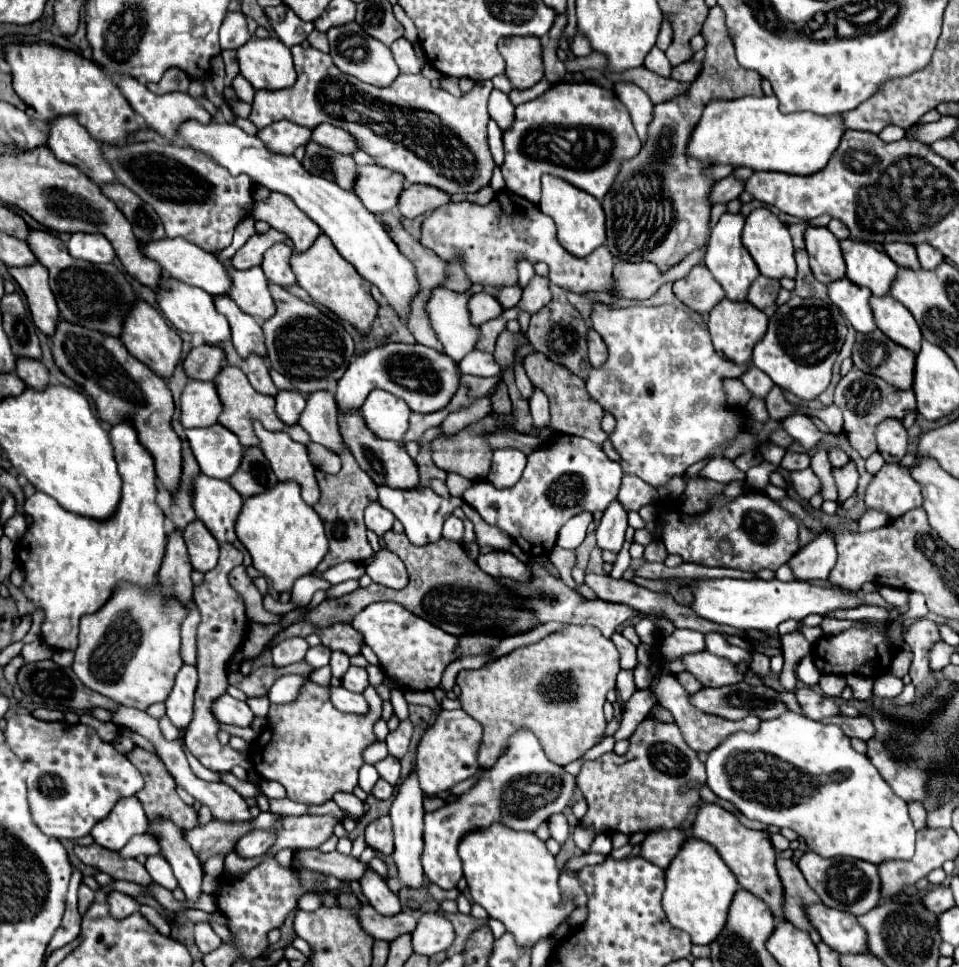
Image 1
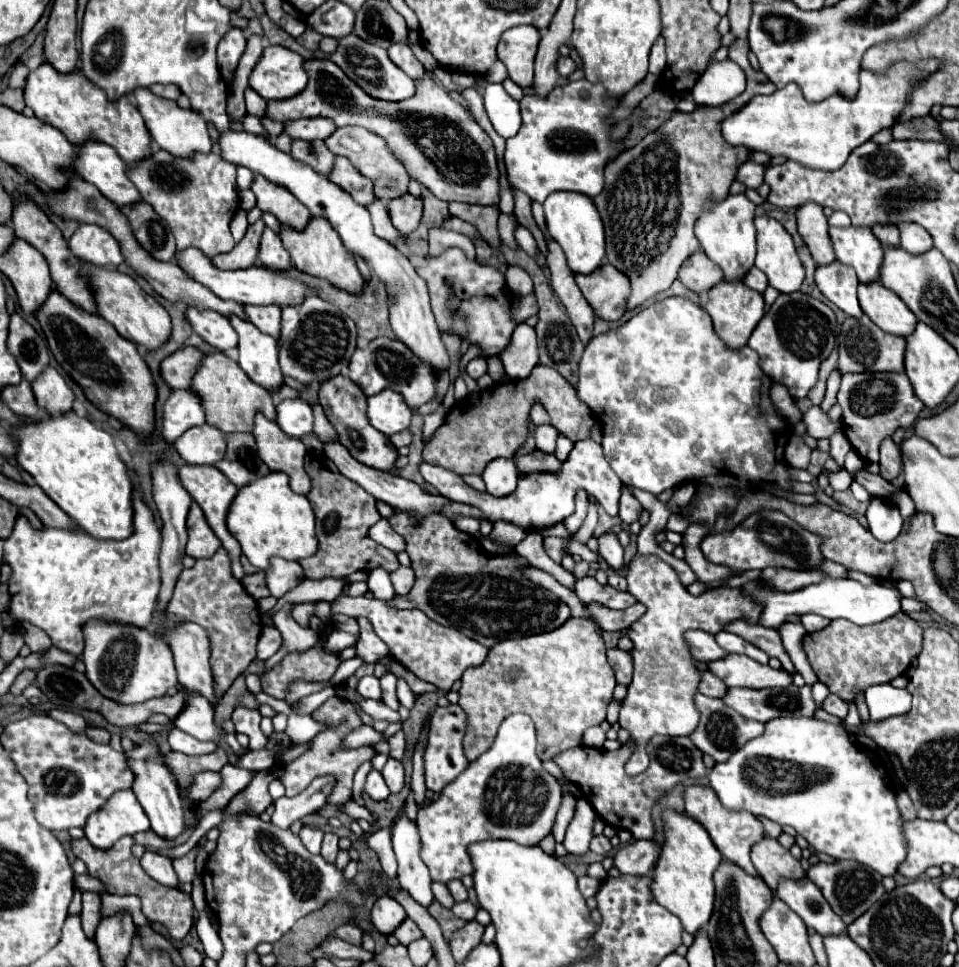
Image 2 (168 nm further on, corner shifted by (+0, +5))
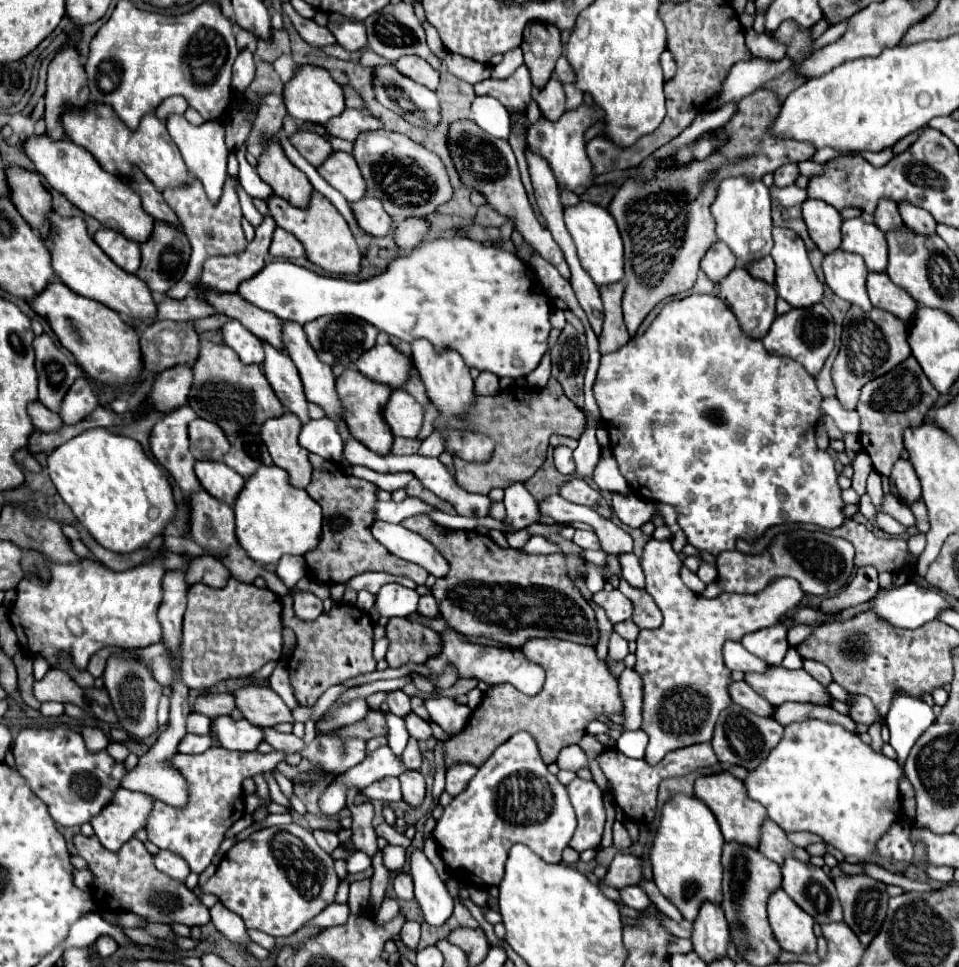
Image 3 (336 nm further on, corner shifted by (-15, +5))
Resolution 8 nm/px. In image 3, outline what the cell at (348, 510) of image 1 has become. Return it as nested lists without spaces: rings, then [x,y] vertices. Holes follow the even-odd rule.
[[[310,455],[312,463],[312,483],[308,485],[308,495],[316,499],[324,513],[324,527],[322,527],[322,541],[316,551],[304,555],[310,575],[326,585],[346,583],[352,575],[360,575],[366,571],[384,571],[392,575],[402,575],[416,585],[424,585],[428,571],[424,567],[416,567],[416,563],[408,563],[396,555],[392,555],[386,547],[382,547],[372,535],[372,523],[376,521],[374,509],[378,503],[378,487],[370,481],[358,479],[354,475],[344,473],[342,467],[336,467],[334,461],[320,459],[320,455]]]

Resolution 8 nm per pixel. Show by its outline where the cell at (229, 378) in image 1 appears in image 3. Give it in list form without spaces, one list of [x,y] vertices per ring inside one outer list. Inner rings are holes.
[[[202,341],[202,351],[194,363],[194,387],[188,405],[206,421],[212,421],[230,433],[258,433],[262,423],[284,413],[284,405],[276,397],[260,365],[244,365],[240,357],[226,345]]]

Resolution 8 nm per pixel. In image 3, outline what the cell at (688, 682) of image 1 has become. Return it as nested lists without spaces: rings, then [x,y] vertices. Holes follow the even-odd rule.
[[[746,681],[730,683],[728,693],[736,705],[740,705],[740,707],[756,713],[756,715],[764,715],[764,717],[772,715],[772,705],[766,699],[762,699]]]

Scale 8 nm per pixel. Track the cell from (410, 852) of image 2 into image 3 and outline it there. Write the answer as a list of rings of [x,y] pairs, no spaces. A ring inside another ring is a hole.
[[[414,849],[410,855],[410,875],[414,879],[414,897],[422,907],[424,919],[430,925],[442,925],[452,915],[454,899],[422,849]]]

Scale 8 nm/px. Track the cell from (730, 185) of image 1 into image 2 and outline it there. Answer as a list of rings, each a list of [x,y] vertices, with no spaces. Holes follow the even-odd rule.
[[[751,161],[743,163],[737,173],[737,181],[745,183],[749,189],[757,189],[763,183],[763,177],[765,177],[765,167]]]

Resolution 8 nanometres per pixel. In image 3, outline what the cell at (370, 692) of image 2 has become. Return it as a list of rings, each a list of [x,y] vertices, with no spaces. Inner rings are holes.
[[[396,689],[396,691],[388,691],[386,693],[386,703],[388,703],[388,709],[400,717],[404,717],[408,711],[410,711],[410,699],[404,691]]]

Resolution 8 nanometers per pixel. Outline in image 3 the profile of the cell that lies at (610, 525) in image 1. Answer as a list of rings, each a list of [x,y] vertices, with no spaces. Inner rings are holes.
[[[622,553],[618,557],[620,557],[620,567],[622,567],[622,577],[632,587],[644,587],[644,573],[640,567],[640,559],[634,553]]]

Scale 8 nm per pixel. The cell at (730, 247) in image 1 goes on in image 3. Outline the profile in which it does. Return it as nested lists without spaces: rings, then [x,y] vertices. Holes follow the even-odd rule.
[[[744,177],[724,179],[718,187],[716,201],[712,203],[712,217],[716,221],[716,235],[736,255],[738,263],[748,267],[752,261],[770,255],[772,241],[772,217],[770,217],[770,195],[762,181],[748,181]]]

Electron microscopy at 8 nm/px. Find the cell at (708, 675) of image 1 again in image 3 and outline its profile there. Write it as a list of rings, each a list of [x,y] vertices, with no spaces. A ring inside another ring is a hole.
[[[770,665],[764,673],[746,673],[744,681],[752,685],[752,689],[772,705],[780,705],[786,701],[798,701],[798,703],[810,701],[810,703],[830,705],[826,687],[820,685],[804,669],[790,671],[784,667]]]

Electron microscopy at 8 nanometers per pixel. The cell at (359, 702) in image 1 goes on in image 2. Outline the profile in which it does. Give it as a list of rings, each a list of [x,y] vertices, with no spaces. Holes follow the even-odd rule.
[[[361,699],[359,705],[363,707],[363,711],[367,715],[371,715],[373,719],[383,719],[383,721],[389,721],[389,723],[399,723],[401,717],[397,711],[389,709],[383,701],[373,701],[373,699]]]

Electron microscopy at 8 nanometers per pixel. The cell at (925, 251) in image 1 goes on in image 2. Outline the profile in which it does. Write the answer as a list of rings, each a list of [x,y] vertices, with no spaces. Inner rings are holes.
[[[899,223],[901,233],[901,247],[909,253],[925,253],[929,247],[933,247],[931,235],[917,223]]]

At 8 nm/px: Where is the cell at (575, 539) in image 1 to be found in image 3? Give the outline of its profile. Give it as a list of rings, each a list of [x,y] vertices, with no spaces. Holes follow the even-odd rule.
[[[588,415],[588,433],[584,433],[578,439],[578,447],[574,449],[574,461],[576,461],[576,473],[582,475],[584,479],[594,477],[594,469],[600,459],[600,445],[596,441],[596,425],[592,417]]]

